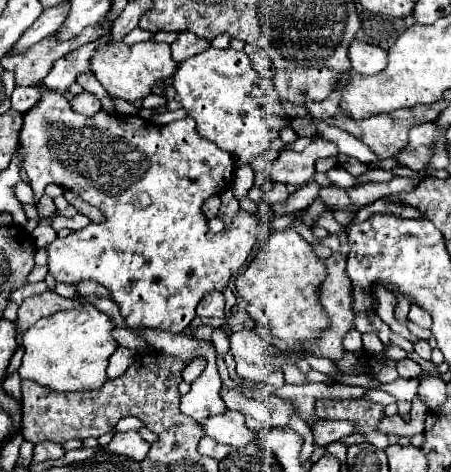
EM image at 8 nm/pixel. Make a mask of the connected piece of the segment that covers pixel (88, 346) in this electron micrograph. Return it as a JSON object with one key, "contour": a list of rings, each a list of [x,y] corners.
{"contour":[[[95,306],[63,310],[41,318],[23,332],[21,346],[25,348],[23,364],[17,370],[23,380],[33,380],[55,392],[87,392],[99,390],[107,382],[107,360],[117,344],[111,338],[113,324]]]}

